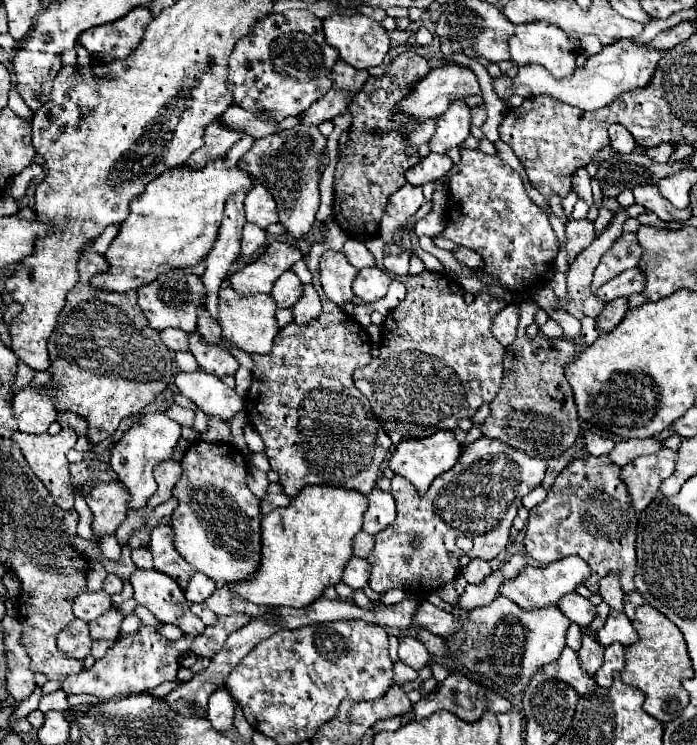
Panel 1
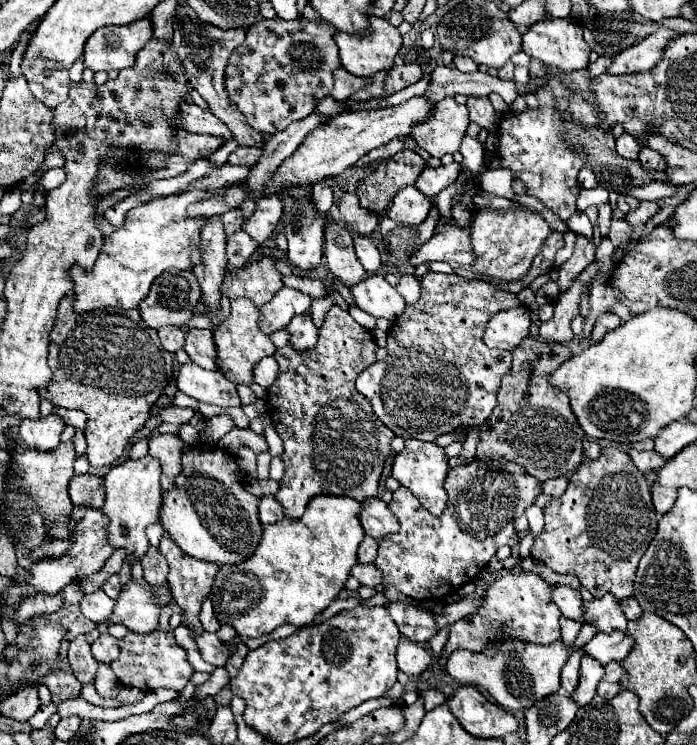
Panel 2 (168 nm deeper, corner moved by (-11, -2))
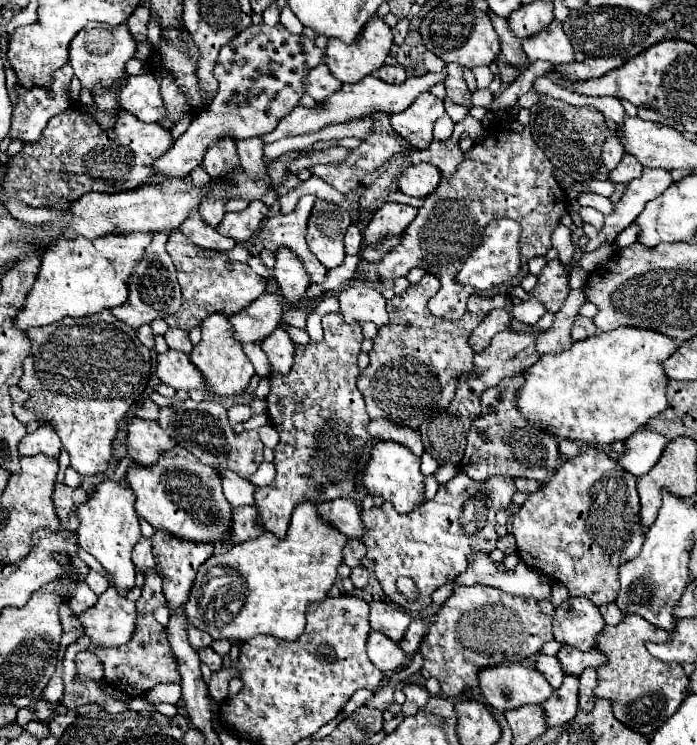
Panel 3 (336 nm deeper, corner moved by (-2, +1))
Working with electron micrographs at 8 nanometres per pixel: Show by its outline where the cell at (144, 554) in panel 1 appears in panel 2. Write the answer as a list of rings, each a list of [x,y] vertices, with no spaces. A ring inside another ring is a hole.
[[[149,548],[147,554],[141,558],[143,564],[143,578],[149,584],[165,584],[167,582],[167,560],[161,556],[161,552],[157,548]]]

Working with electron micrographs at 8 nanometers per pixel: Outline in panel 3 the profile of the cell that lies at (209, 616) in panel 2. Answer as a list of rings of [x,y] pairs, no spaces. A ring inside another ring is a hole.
[[[188,625],[188,637],[190,637],[190,645],[194,647],[194,651],[200,651],[200,649],[212,645],[210,635],[200,631],[200,629],[196,629],[196,627],[192,627],[192,625]]]

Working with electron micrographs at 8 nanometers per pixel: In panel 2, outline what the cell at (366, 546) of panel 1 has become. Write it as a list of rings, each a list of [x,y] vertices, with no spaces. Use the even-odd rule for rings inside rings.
[[[365,536],[365,540],[361,542],[359,546],[359,552],[357,552],[357,558],[359,562],[375,562],[375,556],[377,556],[377,540],[371,538],[371,536]]]

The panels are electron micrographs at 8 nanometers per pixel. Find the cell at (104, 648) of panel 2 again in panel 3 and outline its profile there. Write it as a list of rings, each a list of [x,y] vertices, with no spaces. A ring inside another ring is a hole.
[[[82,651],[76,655],[76,669],[78,675],[82,679],[90,679],[90,681],[100,681],[104,677],[102,673],[102,665],[98,663],[98,657],[90,651]]]

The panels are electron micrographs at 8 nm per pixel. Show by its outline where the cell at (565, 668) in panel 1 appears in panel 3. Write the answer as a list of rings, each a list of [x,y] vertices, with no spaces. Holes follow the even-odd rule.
[[[536,655],[536,661],[534,661],[534,667],[546,677],[546,681],[552,685],[552,689],[558,689],[562,685],[562,679],[564,679],[564,673],[560,669],[560,663],[556,657],[548,657],[548,655]]]

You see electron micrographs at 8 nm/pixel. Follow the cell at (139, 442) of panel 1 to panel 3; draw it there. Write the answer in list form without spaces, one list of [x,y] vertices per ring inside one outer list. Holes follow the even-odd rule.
[[[106,479],[96,487],[96,491],[88,499],[88,503],[80,505],[80,509],[78,509],[78,521],[80,521],[80,527],[76,531],[78,545],[102,563],[110,585],[116,587],[116,591],[122,595],[126,595],[134,587],[136,569],[130,559],[130,551],[142,537],[140,525],[138,525],[138,515],[134,511],[134,499],[136,499],[134,493],[124,485],[124,481],[114,483],[114,481]]]

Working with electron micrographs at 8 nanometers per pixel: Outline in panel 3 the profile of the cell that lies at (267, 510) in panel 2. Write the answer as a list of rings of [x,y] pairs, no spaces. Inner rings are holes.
[[[234,507],[234,525],[230,539],[224,539],[224,545],[238,545],[244,543],[248,539],[256,539],[260,537],[260,533],[264,533],[264,529],[260,525],[256,525],[254,517],[258,515],[258,509],[252,507]]]

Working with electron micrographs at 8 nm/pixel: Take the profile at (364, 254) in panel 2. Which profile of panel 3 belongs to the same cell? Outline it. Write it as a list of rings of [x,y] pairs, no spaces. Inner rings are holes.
[[[350,225],[344,235],[344,247],[348,255],[358,255],[362,249],[362,233],[356,225]]]

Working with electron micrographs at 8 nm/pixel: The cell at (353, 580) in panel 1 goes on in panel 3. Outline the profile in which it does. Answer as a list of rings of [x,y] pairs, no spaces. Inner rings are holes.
[[[358,565],[358,567],[354,567],[354,569],[352,569],[352,575],[350,575],[350,579],[352,579],[354,587],[362,589],[362,587],[366,587],[366,585],[368,585],[370,573],[368,573],[368,569],[362,569],[362,565]]]

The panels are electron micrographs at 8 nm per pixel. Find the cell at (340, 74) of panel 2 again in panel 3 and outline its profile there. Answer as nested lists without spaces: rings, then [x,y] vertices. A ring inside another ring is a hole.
[[[324,63],[310,69],[310,73],[304,79],[304,85],[306,85],[306,93],[316,103],[324,101],[326,97],[330,97],[330,93],[336,93],[342,87],[342,83],[328,71],[328,67]]]

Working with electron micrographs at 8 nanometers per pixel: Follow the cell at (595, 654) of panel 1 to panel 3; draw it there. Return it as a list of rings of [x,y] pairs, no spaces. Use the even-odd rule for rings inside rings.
[[[566,675],[560,689],[556,689],[552,697],[542,703],[542,711],[546,713],[548,727],[570,723],[578,711],[578,677]]]

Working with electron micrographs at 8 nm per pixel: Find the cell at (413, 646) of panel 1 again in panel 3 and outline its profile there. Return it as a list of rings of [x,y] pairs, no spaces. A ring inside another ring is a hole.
[[[370,631],[370,637],[366,641],[366,649],[368,649],[370,661],[386,675],[398,671],[406,661],[406,655],[398,647],[398,643],[390,641],[386,635],[382,635],[378,631]]]

